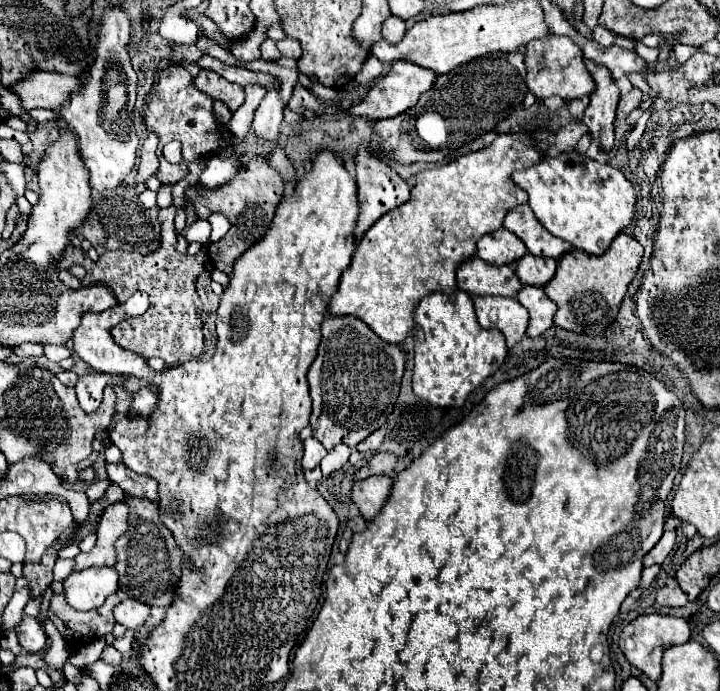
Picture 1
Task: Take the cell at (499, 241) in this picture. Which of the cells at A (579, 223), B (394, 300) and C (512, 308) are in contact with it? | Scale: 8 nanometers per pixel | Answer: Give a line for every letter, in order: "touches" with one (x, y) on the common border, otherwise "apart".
A: apart
B: touches (483, 235)
C: apart

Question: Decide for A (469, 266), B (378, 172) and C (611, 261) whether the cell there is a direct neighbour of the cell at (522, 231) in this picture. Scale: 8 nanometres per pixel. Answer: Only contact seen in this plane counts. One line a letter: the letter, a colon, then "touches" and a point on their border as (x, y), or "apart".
A: apart
B: apart
C: touches (565, 253)

